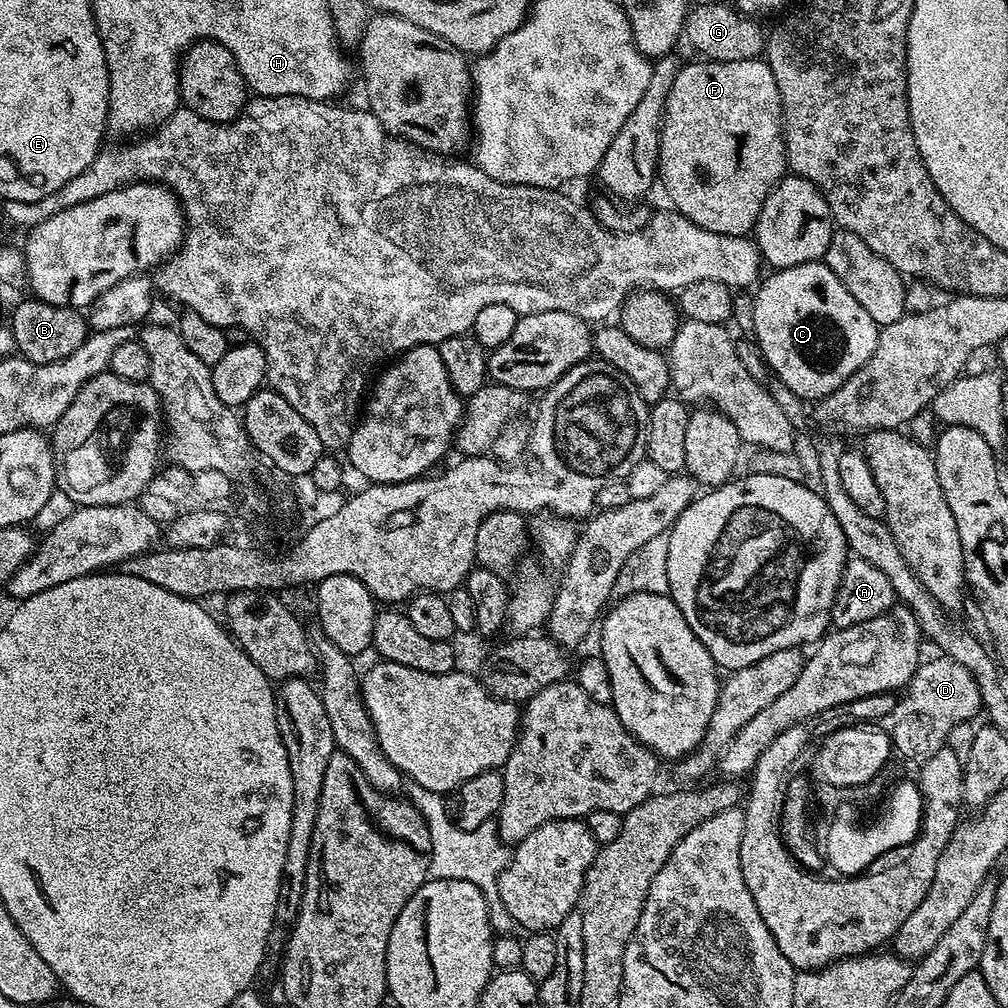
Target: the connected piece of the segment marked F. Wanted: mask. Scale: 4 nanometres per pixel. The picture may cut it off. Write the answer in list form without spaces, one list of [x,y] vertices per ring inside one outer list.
[[[757,58],[755,60],[743,60],[742,62],[718,62],[717,60],[704,60],[700,64],[687,64],[681,67],[680,73],[674,78],[674,86],[670,86],[670,98],[666,98],[666,110],[664,111],[664,121],[660,127],[660,162],[658,165],[658,180],[662,185],[664,183],[664,192],[672,199],[671,207],[682,213],[686,218],[690,218],[690,222],[694,222],[698,226],[702,226],[702,230],[710,230],[714,234],[730,234],[731,236],[748,236],[756,227],[756,219],[762,210],[762,202],[766,202],[766,198],[770,194],[770,190],[774,190],[774,186],[779,180],[783,180],[788,168],[788,155],[784,153],[784,121],[782,119],[782,109],[780,106],[780,91],[778,90],[778,82],[774,82],[774,74],[770,70],[767,59]]]

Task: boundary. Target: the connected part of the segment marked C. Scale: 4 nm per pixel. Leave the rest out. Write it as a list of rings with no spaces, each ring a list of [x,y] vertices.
[[[819,260],[769,271],[759,281],[752,296],[750,332],[762,350],[771,375],[775,379],[777,376],[794,395],[809,402],[821,400],[823,396],[838,390],[842,382],[854,374],[854,370],[868,361],[878,346],[880,330],[881,325],[876,324],[870,314],[866,314],[858,298],[854,298],[854,294],[850,294],[850,290],[838,282],[838,274],[834,274],[834,270]]]

